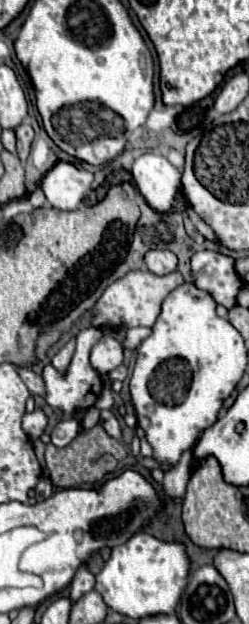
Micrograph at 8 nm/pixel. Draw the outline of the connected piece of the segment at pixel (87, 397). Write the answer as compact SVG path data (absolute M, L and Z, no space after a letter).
M89 327L89 329L83 329L79 333L79 341L77 341L77 351L65 371L65 375L59 375L59 371L55 369L51 364L47 365L42 372L42 377L45 381L45 387L47 387L47 393L45 393L45 401L51 405L51 407L57 407L61 409L63 413L79 413L79 411L85 411L89 407L95 405L101 389L103 389L103 381L101 381L101 375L89 365L89 353L91 353L91 347L95 341L99 341L101 337L101 331L97 327Z

